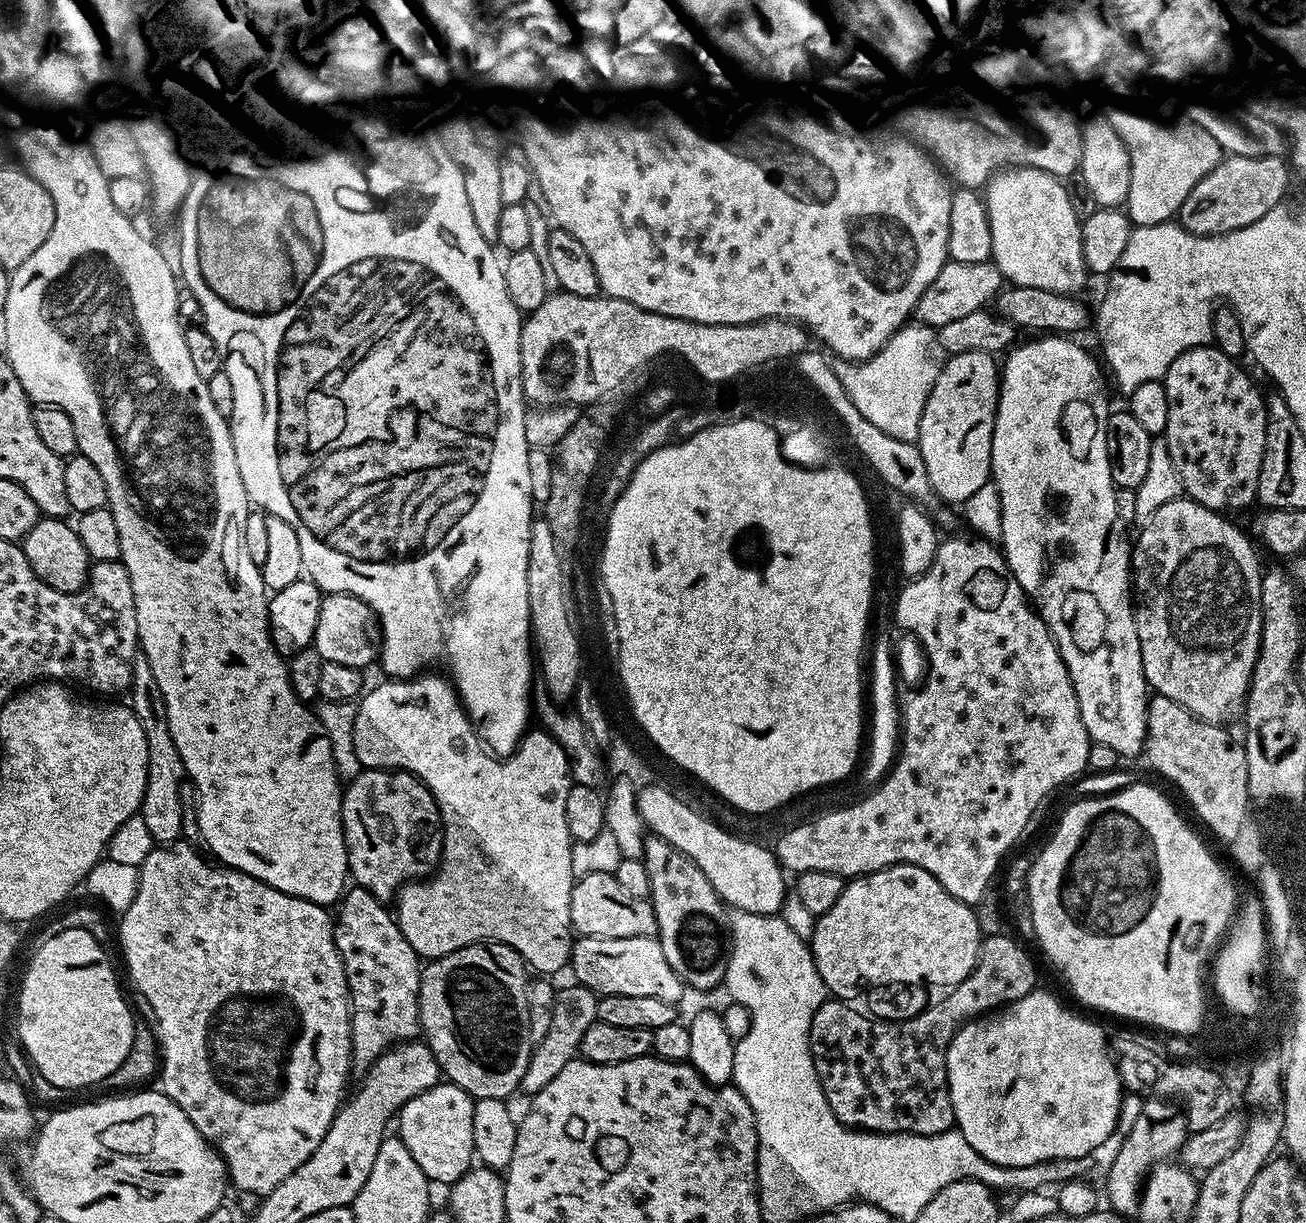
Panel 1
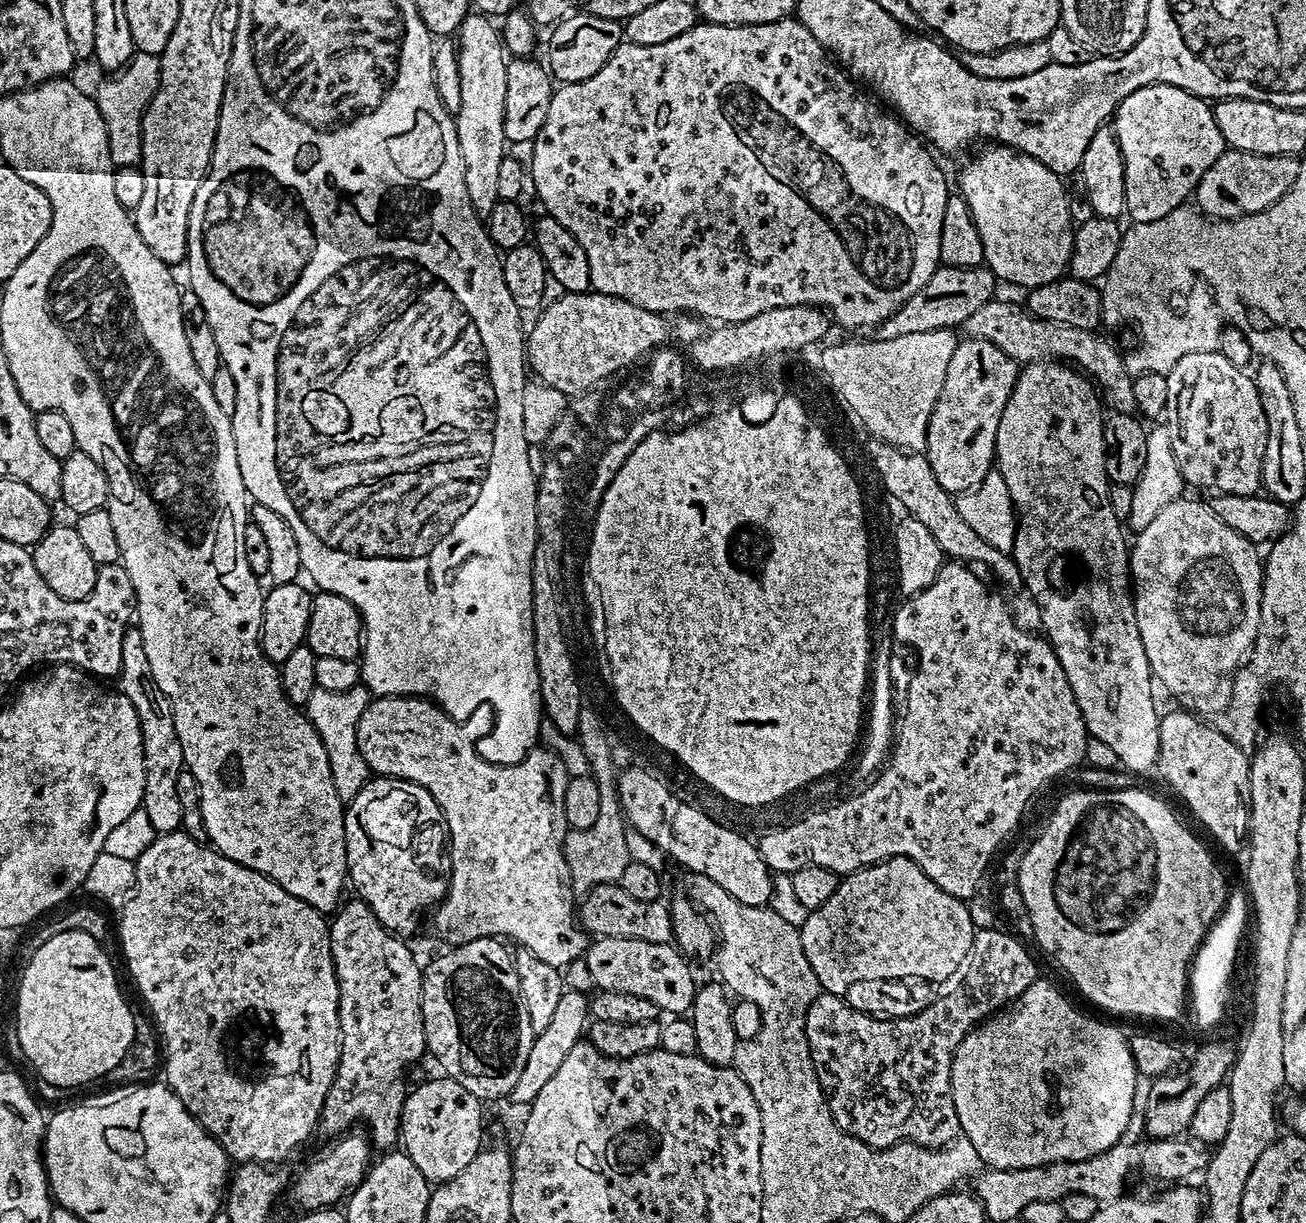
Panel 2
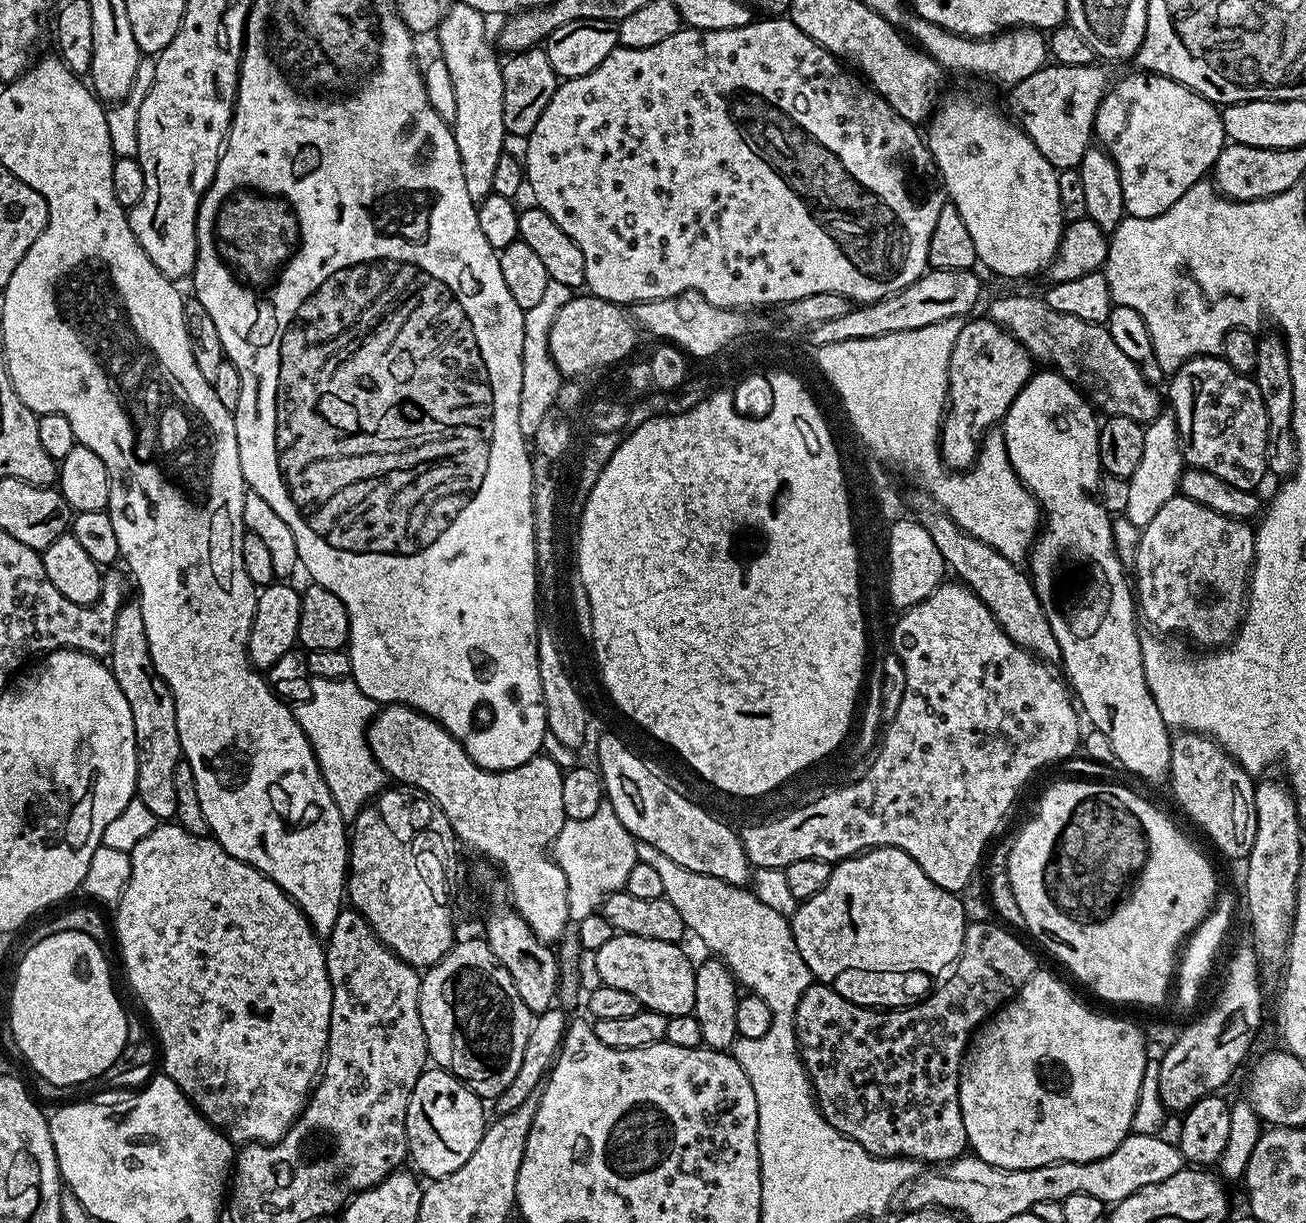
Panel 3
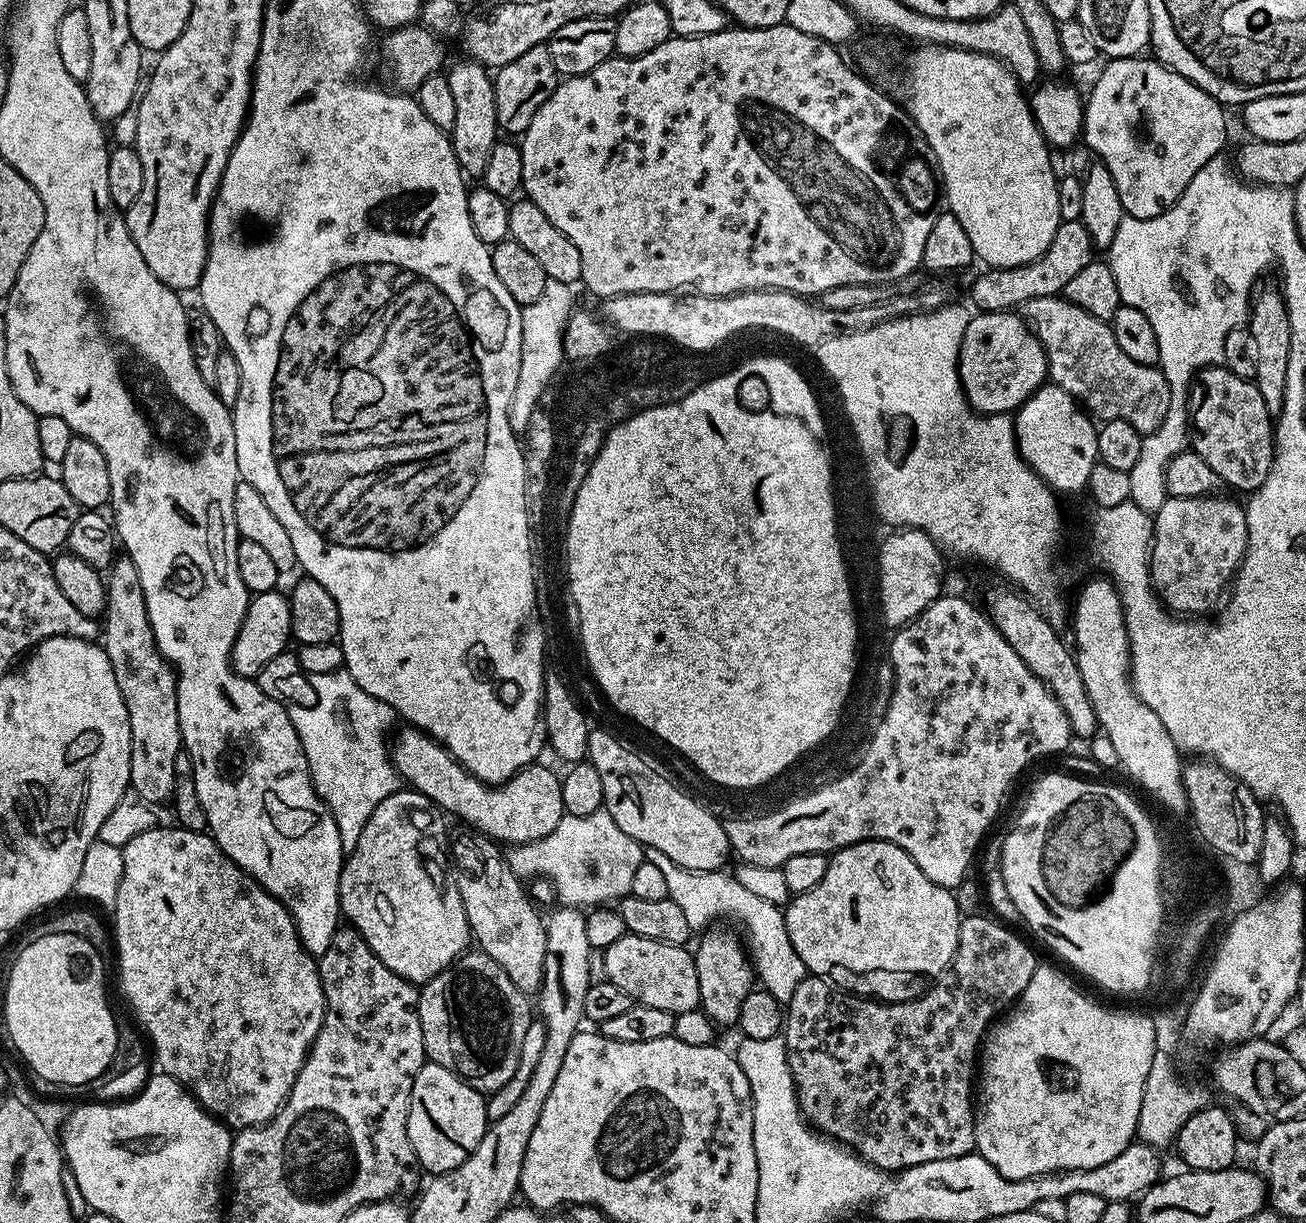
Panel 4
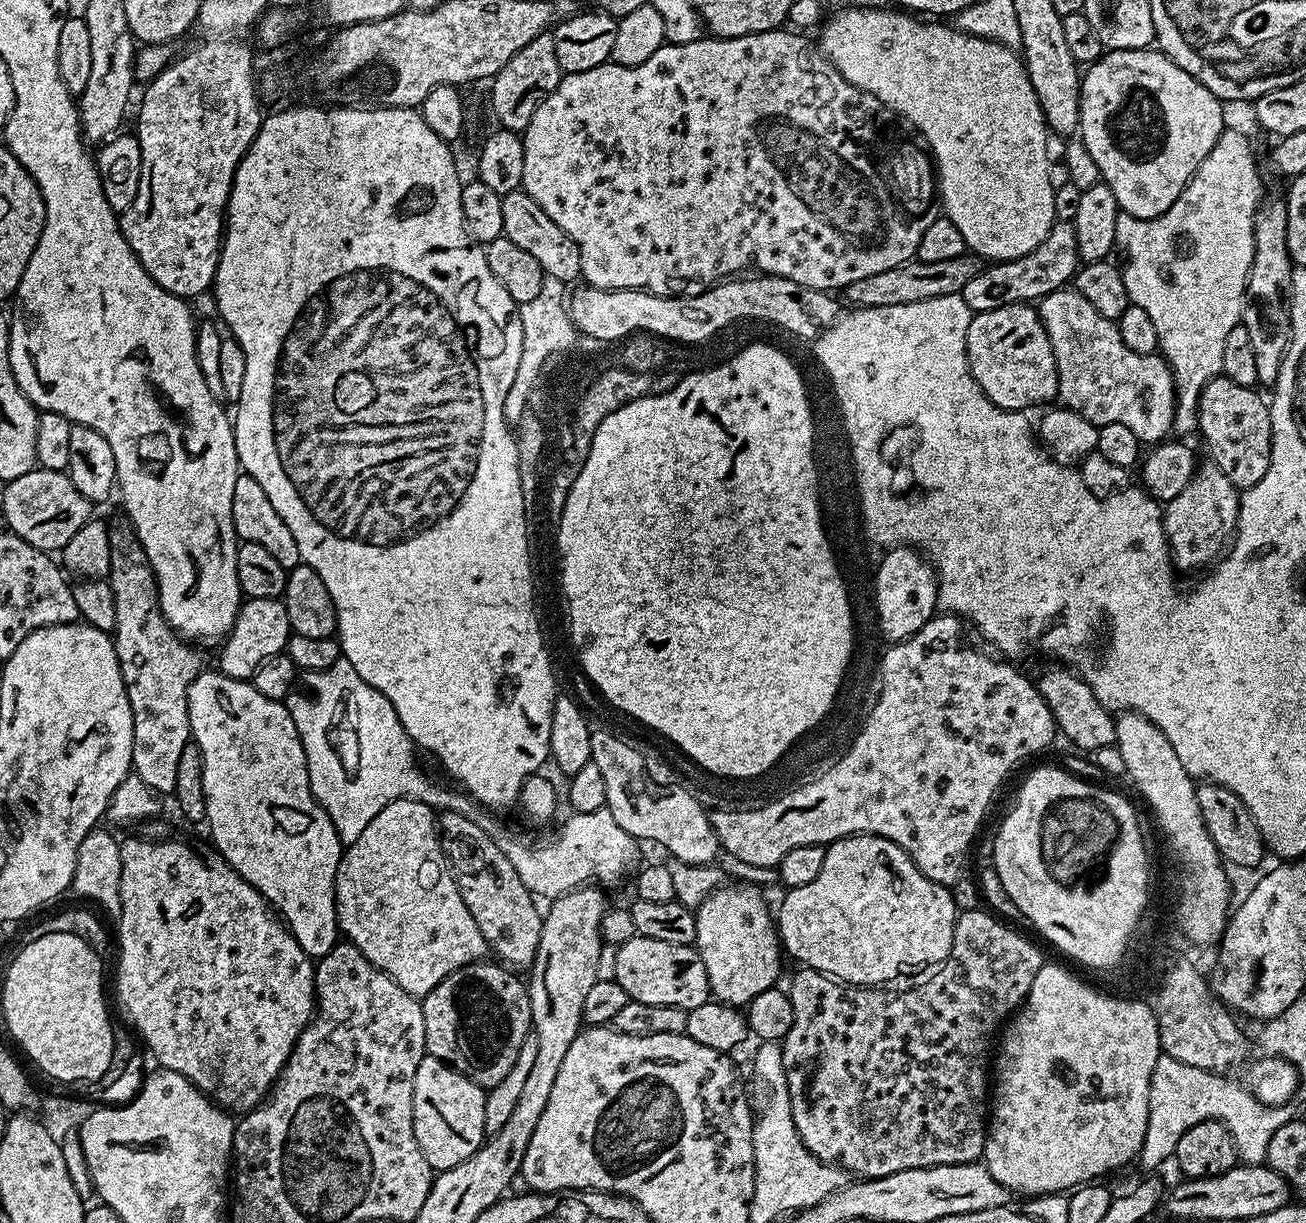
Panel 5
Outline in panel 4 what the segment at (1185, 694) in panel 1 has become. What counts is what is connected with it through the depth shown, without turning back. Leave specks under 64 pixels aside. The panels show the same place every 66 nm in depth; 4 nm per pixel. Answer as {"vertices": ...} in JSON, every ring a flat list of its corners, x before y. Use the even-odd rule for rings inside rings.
{"vertices":[[1220,494,1198,498,1169,498,1154,514,1152,543,1148,553,1148,569,1152,575,1152,588,1164,607,1173,614,1200,618,1216,603,1225,599,1230,585,1248,551,1248,513,1232,500,1223,500]]}

